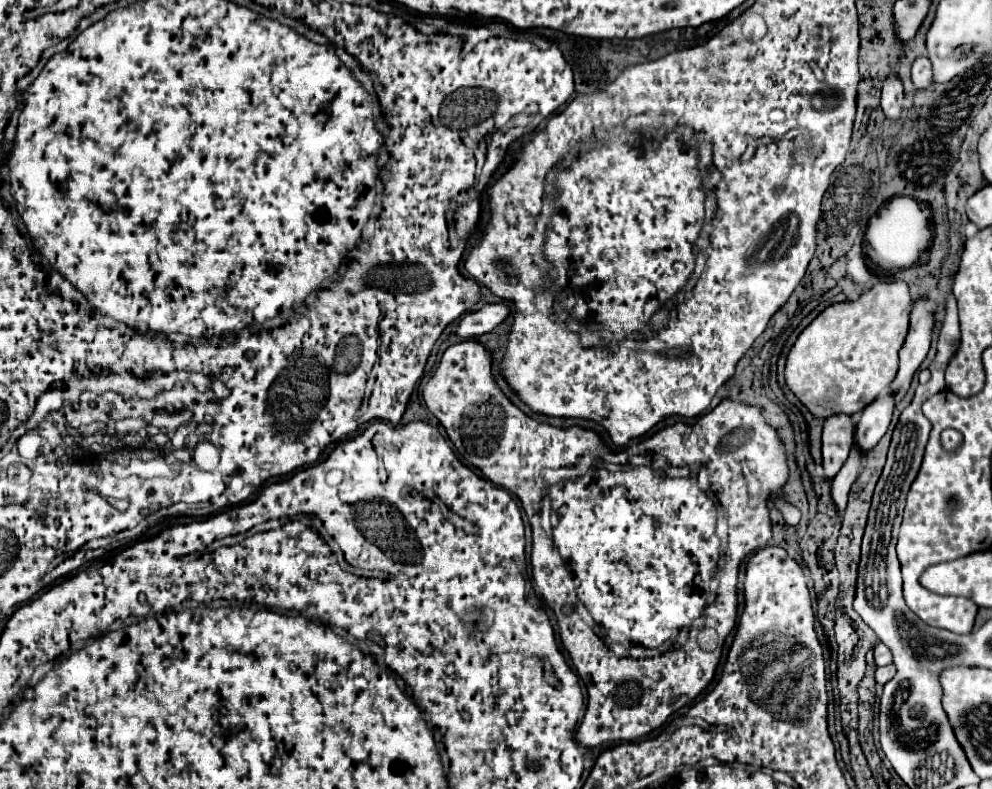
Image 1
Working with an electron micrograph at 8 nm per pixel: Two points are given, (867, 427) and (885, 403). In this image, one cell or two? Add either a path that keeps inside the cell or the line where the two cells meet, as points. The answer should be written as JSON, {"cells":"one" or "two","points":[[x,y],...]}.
{"cells":"one","points":[[873,415]]}

